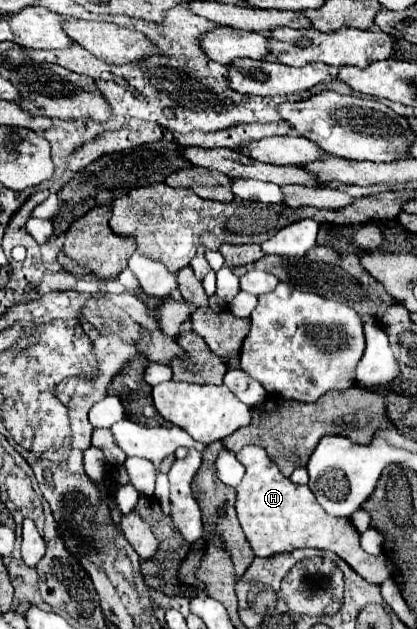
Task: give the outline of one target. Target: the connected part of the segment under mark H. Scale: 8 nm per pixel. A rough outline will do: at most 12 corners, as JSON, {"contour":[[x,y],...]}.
{"contour":[[256,445],[236,511],[258,557],[314,547],[382,585],[394,561],[368,555],[350,519],[328,515]]}

